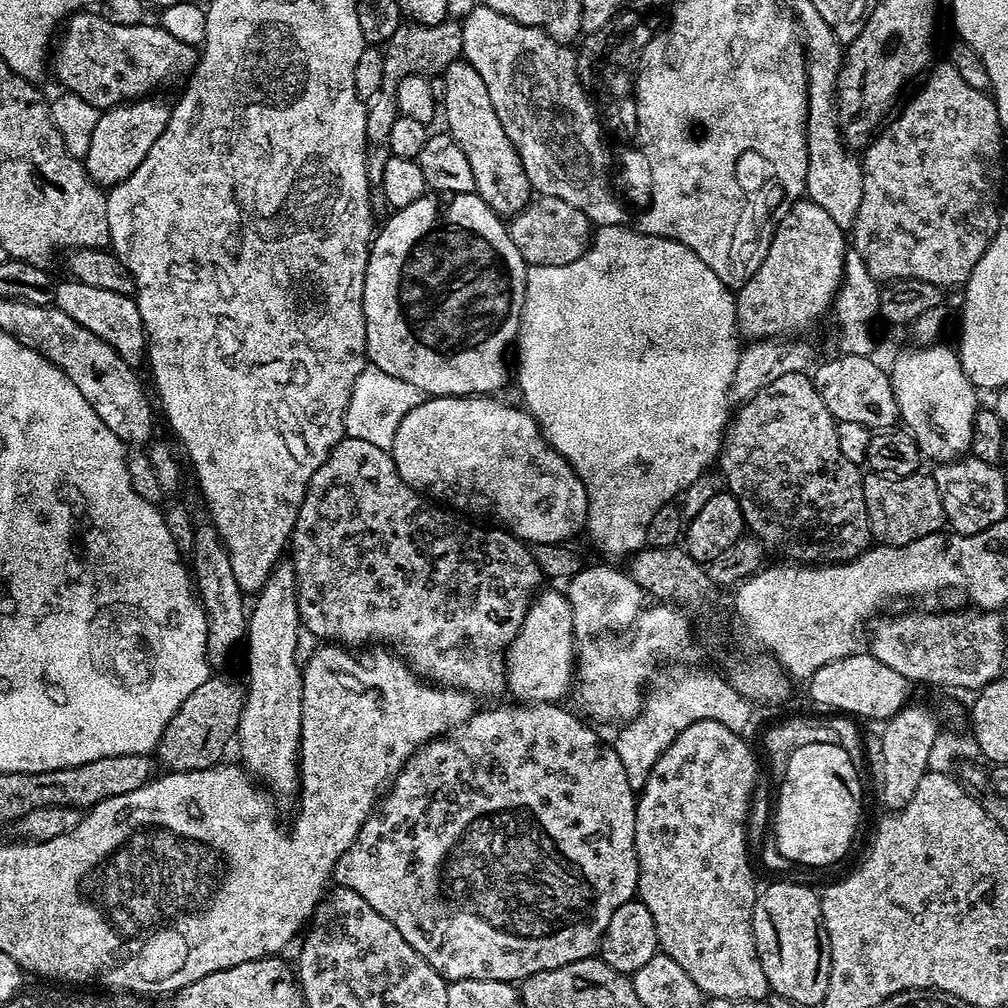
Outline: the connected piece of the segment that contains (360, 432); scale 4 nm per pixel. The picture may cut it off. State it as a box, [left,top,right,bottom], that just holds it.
[344,364,424,450]

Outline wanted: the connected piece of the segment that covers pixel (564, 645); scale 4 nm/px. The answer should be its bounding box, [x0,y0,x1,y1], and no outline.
[506,592,576,704]

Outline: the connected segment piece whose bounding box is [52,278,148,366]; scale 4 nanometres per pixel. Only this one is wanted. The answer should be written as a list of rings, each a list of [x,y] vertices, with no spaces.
[[[65,278],[60,284],[57,283],[52,290],[52,304],[74,318],[78,326],[86,326],[90,334],[98,334],[102,342],[114,346],[118,354],[126,363],[133,366],[140,366],[146,360],[146,345],[148,335],[142,326],[142,314],[138,310],[135,299],[126,294],[114,294],[114,290],[102,290],[97,287],[80,284],[73,278]]]

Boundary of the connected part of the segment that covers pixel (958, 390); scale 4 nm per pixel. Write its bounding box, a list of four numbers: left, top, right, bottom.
[890,342,978,462]

